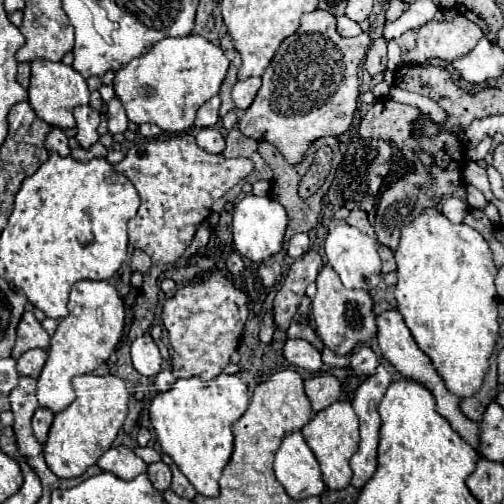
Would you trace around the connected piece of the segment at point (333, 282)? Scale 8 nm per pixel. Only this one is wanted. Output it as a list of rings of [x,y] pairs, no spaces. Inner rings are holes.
[[[325,265],[317,277],[317,295],[313,297],[313,315],[317,323],[317,335],[335,355],[347,355],[357,343],[367,343],[377,335],[373,303],[365,289],[345,289],[339,275]]]

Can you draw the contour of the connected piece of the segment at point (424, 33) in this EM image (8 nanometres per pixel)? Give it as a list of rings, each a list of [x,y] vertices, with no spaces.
[[[453,17],[451,21],[429,21],[417,29],[417,47],[403,55],[405,63],[425,63],[427,59],[439,57],[453,61],[461,53],[469,53],[473,45],[483,37],[481,29],[467,17]]]

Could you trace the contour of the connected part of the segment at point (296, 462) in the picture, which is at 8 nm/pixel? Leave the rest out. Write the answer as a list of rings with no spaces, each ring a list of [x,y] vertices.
[[[301,431],[287,435],[277,449],[275,475],[291,499],[319,497],[325,491],[319,463]]]

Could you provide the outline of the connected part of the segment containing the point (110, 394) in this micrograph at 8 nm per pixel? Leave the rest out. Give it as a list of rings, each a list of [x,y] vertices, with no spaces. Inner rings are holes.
[[[79,375],[73,377],[75,401],[55,415],[47,443],[45,443],[45,461],[57,477],[79,477],[87,467],[95,465],[99,457],[111,447],[123,421],[127,417],[129,393],[123,379],[115,375]]]

